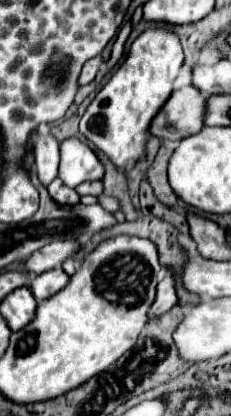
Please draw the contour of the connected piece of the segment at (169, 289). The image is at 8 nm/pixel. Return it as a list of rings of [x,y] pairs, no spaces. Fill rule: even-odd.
[[[165,275],[165,279],[157,285],[157,297],[155,303],[149,309],[149,319],[161,317],[167,311],[171,311],[177,305],[177,295],[175,295],[175,281],[171,275]]]

